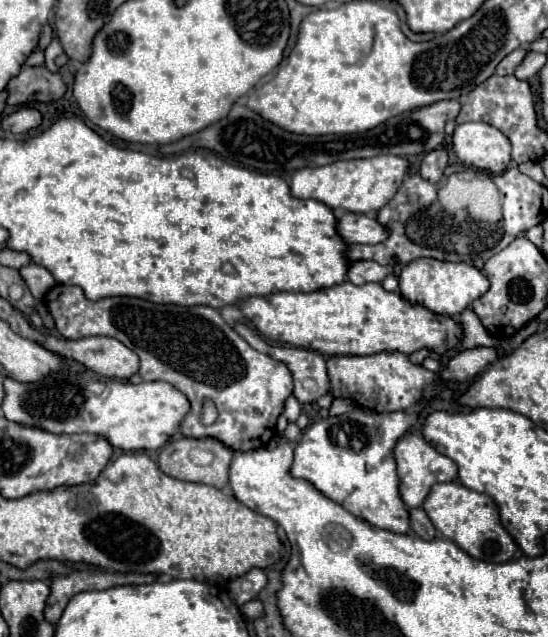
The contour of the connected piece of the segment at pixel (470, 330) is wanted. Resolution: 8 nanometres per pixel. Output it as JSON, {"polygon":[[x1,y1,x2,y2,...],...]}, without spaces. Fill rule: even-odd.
{"polygon":[[465,308,459,324,463,328,463,338,461,338,461,346,463,348,477,348,477,346,495,346,497,340,493,336,489,336,489,332,485,330,485,326,481,324,481,320,477,318,477,314,471,308]]}

